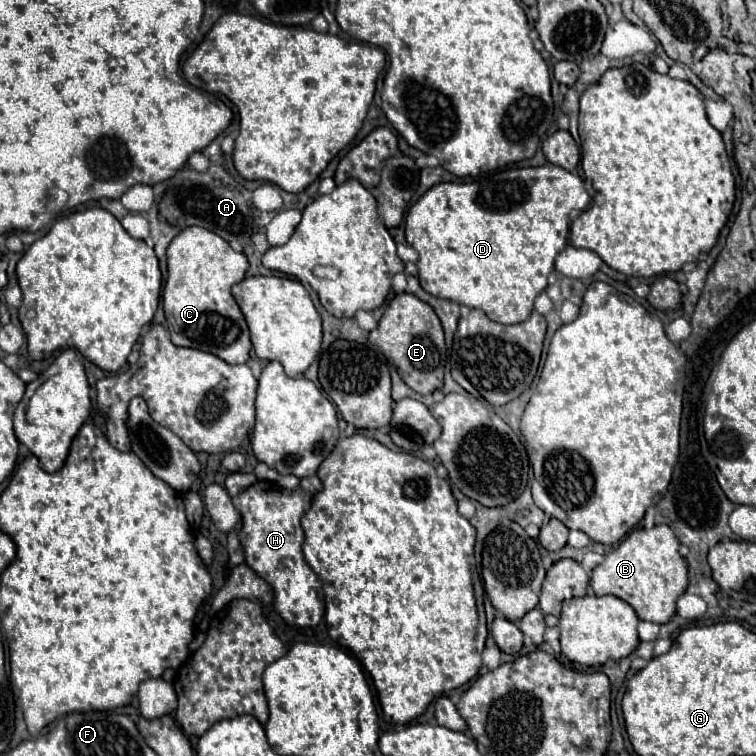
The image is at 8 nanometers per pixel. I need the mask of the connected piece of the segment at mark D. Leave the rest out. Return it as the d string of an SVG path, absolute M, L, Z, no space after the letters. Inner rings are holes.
M557 165L505 169L473 183L439 183L431 187L407 213L407 243L419 251L417 269L421 287L441 299L481 309L489 319L503 325L525 321L533 311L535 297L545 291L555 267L555 255L567 245L573 211L591 203L583 179Z

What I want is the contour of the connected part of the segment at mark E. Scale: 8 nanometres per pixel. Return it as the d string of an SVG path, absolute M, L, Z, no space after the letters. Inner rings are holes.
M399 293L387 305L379 327L369 333L369 341L381 349L381 353L393 361L399 369L399 377L417 393L429 395L443 387L445 369L445 339L443 327L433 307L411 293Z

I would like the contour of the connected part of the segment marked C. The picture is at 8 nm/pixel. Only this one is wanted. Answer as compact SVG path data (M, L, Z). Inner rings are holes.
M187 227L183 229L167 247L167 283L163 289L163 309L167 319L167 329L171 333L171 341L179 347L193 347L201 351L209 351L221 357L227 363L247 363L251 351L249 329L245 317L231 295L231 287L243 281L249 269L249 261L243 253L231 249L231 245L219 235L211 233L203 227Z

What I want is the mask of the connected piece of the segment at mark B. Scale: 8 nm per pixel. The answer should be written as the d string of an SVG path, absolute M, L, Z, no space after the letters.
M667 525L637 529L629 533L617 549L605 555L591 573L595 595L615 595L627 601L643 621L667 623L675 615L675 603L687 589L687 561L679 555L679 541Z

